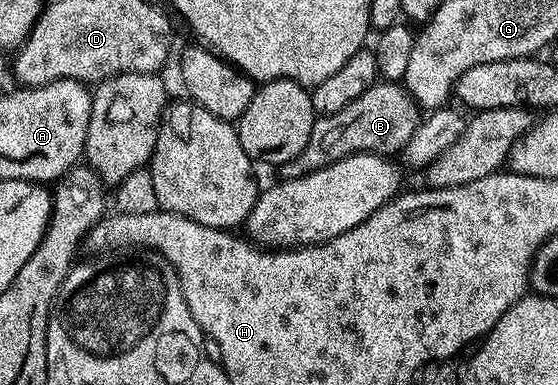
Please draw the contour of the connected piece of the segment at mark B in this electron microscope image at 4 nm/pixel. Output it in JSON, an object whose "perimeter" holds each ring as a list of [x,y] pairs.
{"perimeter":[[[381,80],[372,84],[355,102],[343,106],[339,114],[317,116],[311,126],[311,138],[307,138],[307,146],[291,158],[291,162],[280,165],[281,180],[290,180],[311,174],[315,170],[323,170],[323,166],[331,166],[357,152],[375,152],[378,154],[397,154],[401,147],[409,141],[411,134],[421,124],[422,109],[400,83],[392,80]]]}

